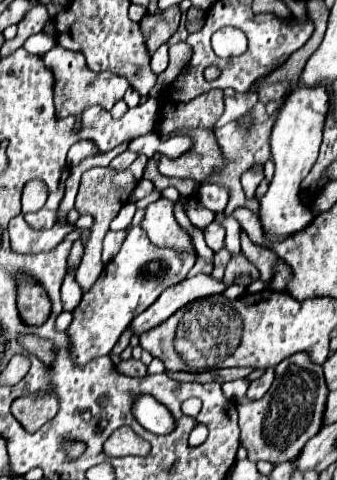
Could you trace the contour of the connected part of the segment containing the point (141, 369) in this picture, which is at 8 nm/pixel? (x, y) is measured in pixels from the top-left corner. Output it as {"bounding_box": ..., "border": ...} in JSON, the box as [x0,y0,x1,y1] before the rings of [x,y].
{"bounding_box":[116,359,146,377],"border":[[[128,359],[116,365],[116,371],[126,375],[126,377],[144,377],[146,375],[146,365],[142,365],[142,361],[136,359]]]}

